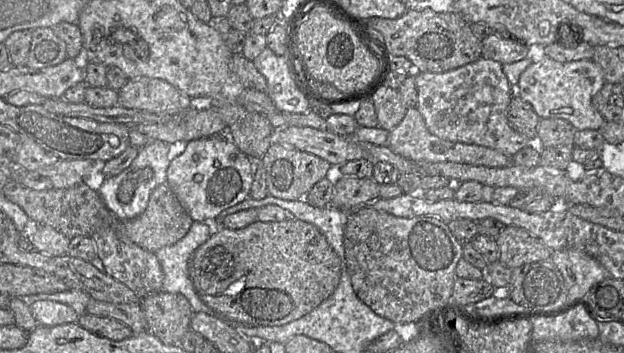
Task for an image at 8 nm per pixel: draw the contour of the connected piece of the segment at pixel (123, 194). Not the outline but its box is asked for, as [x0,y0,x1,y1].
[97,128,173,220]

